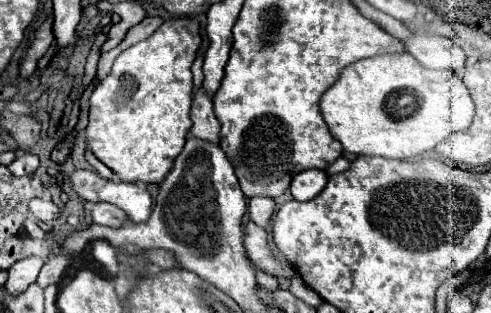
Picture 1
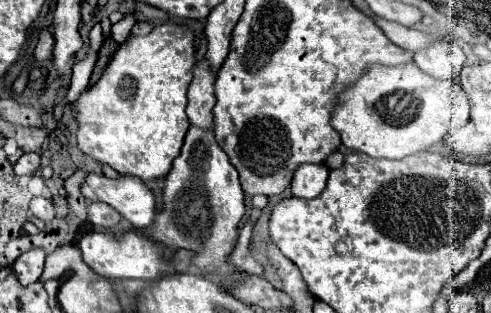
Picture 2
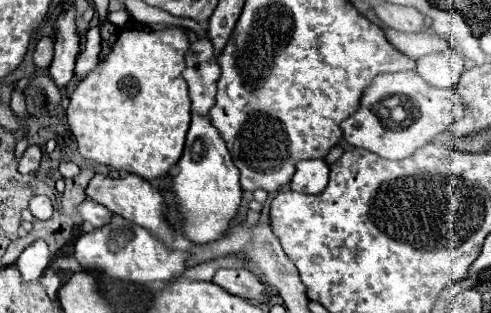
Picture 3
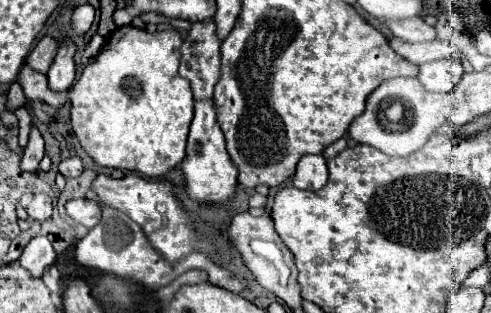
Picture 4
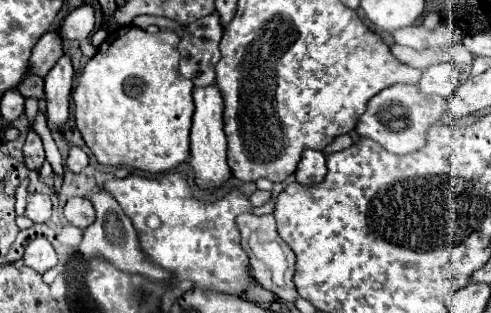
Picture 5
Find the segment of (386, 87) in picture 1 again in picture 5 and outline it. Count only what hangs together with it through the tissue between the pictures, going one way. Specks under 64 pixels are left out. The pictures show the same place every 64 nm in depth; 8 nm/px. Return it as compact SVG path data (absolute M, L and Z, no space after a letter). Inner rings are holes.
M392 84L380 90L368 102L366 112L360 116L356 124L356 132L362 138L370 138L378 142L392 154L408 154L416 152L426 144L426 132L432 124L440 122L444 114L448 114L448 100L440 96L424 96L418 84Z

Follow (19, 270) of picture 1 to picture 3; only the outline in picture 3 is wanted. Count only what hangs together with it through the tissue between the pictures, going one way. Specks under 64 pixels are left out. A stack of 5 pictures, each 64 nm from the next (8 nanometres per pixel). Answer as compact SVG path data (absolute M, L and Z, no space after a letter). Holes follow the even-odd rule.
M36 240L20 254L20 258L16 260L16 268L20 270L26 282L34 282L44 274L44 270L48 268L48 262L50 262L48 244L44 240Z

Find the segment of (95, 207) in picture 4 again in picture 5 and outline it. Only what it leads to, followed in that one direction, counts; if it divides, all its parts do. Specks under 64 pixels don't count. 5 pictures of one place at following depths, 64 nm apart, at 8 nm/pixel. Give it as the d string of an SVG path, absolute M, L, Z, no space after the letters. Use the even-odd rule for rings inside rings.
M70 198L64 206L64 216L84 230L96 220L96 210L88 198Z

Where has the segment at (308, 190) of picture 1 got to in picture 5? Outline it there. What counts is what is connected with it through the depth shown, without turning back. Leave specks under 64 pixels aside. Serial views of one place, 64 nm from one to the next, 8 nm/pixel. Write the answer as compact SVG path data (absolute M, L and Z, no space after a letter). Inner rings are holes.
M306 150L302 154L302 160L298 162L298 170L294 176L298 184L320 184L326 176L326 156L316 150Z

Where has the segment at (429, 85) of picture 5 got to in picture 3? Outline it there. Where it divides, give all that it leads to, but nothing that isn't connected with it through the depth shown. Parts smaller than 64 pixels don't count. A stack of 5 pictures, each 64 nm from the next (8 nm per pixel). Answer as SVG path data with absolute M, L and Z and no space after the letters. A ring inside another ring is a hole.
M446 48L436 54L428 54L416 60L416 72L424 76L432 86L454 88L464 72L464 58L454 48Z

